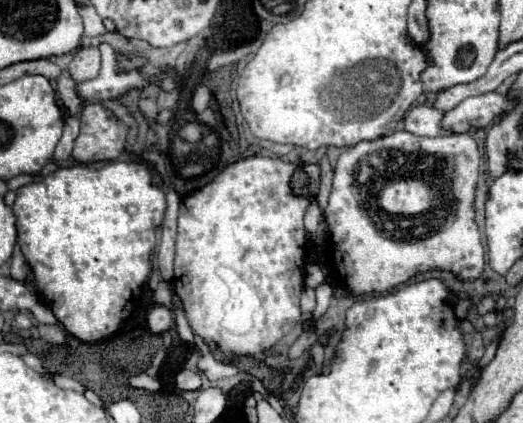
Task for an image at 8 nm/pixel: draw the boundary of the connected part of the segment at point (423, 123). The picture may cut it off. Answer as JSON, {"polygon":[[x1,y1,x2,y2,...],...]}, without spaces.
{"polygon":[[415,105,409,109,409,113,403,119,403,129,413,135,425,135,425,137,437,137,437,135,449,135,441,127,443,111,427,105]]}

